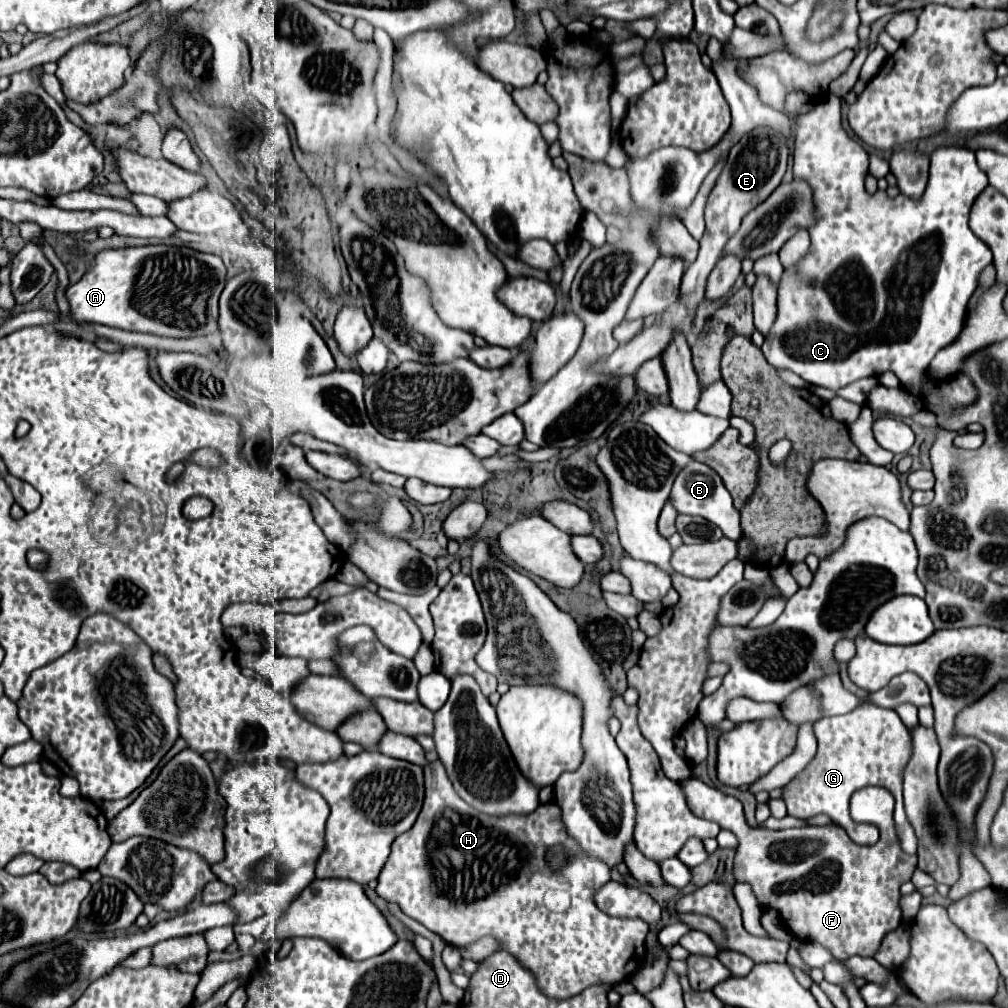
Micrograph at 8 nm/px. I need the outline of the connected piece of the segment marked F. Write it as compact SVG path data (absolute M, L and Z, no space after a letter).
M683 779L681 789L685 791L689 809L703 819L719 823L723 829L729 829L739 839L739 849L735 855L735 879L747 881L753 887L755 897L767 909L775 909L785 919L787 927L793 935L801 941L815 941L825 945L835 959L845 961L853 955L873 957L881 939L899 927L901 921L901 907L899 907L899 887L907 883L917 867L915 855L905 855L901 851L895 825L893 811L895 800L893 795L881 787L863 787L851 795L849 811L853 821L857 823L873 823L881 831L881 839L875 845L857 845L853 843L845 829L831 823L823 827L797 827L797 829L781 829L781 831L761 831L763 827L749 827L743 817L743 805L733 799L731 795L721 793L715 787L705 785L699 779Z

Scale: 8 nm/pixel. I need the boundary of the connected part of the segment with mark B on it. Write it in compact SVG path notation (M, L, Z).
M693 461L693 463L687 463L681 469L681 473L677 475L677 479L673 483L669 501L673 503L673 507L677 507L677 513L683 513L683 515L699 515L703 519L709 519L729 539L737 541L741 537L740 513L735 509L733 499L731 499L729 491L725 489L721 477L713 469L709 469L705 463Z

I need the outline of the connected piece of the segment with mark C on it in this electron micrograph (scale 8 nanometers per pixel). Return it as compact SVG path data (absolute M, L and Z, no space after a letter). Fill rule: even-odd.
M829 95L823 103L815 105L809 113L799 115L797 117L797 147L795 147L795 163L793 163L793 177L795 179L803 179L809 183L811 191L813 191L813 205L817 211L817 223L813 223L813 227L809 227L809 237L811 237L811 247L807 251L807 255L803 259L799 259L795 265L791 265L789 269L783 271L781 275L781 283L777 287L777 319L771 327L771 333L765 335L765 343L761 345L761 351L765 355L765 359L775 367L775 369L789 369L795 375L799 375L801 379L805 379L811 385L819 385L825 389L841 389L857 379L863 377L879 377L883 371L893 371L901 385L913 393L915 397L925 397L927 393L935 393L935 387L919 387L919 375L921 371L925 371L931 363L931 359L935 357L935 353L949 345L951 341L955 341L963 329L965 323L965 315L967 315L967 305L969 299L973 295L973 291L977 289L977 279L979 273L993 263L993 255L991 249L977 237L973 235L973 231L969 229L969 211L971 205L975 201L975 197L987 187L987 175L977 167L975 161L975 153L971 149L963 149L963 147L939 147L931 153L931 169L929 169L929 183L925 193L921 195L921 199L909 199L905 195L897 195L895 199L891 199L885 191L877 191L875 195L869 195L865 191L865 175L869 169L869 157L865 153L865 149L853 141L841 127L841 99L837 95Z

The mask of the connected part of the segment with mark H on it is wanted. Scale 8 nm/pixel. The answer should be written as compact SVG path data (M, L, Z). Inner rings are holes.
M441 761L427 763L423 771L425 803L421 815L407 833L401 833L393 841L391 855L375 889L379 897L395 901L405 915L441 935L445 943L453 947L471 945L487 935L495 937L501 949L509 951L535 975L539 991L551 999L569 999L597 983L617 985L631 979L643 967L649 925L641 919L609 917L595 905L593 895L611 879L611 869L599 859L589 859L589 855L577 847L577 841L569 839L561 823L561 809L555 803L539 805L531 815L491 817L475 811L455 793ZM541 833L547 833L547 847L563 845L569 853L567 863L557 871L549 865L545 867Z

